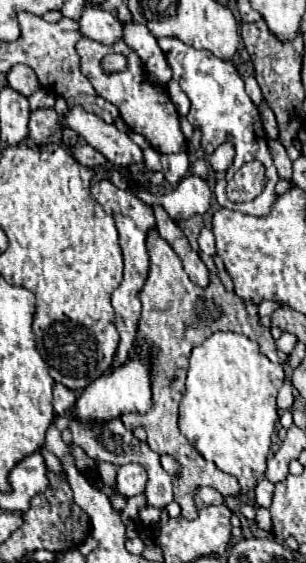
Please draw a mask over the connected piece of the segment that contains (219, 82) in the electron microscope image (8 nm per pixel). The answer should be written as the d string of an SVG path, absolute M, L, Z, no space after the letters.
M165 36L165 38L159 38L157 42L159 42L159 48L165 52L165 58L167 58L167 62L173 70L173 78L177 78L177 82L181 84L181 90L185 90L185 94L191 100L191 110L187 114L187 120L191 122L191 126L201 128L201 132L203 132L203 138L201 138L203 150L205 152L215 152L223 142L231 142L233 148L235 148L235 160L233 160L231 168L227 170L225 182L229 182L233 178L233 174L243 164L247 164L251 160L259 160L265 166L267 184L255 200L235 204L227 198L227 192L225 192L227 186L221 184L221 186L215 186L215 198L217 198L219 206L231 208L231 210L241 210L241 212L253 214L253 216L269 214L271 204L275 202L273 188L279 182L279 178L277 178L269 148L267 148L267 138L265 138L265 130L263 130L257 106L247 96L247 92L243 88L243 78L239 76L239 72L235 70L235 66L231 62L221 62L209 50L197 50L193 46L187 46L185 42L177 40L175 36Z

